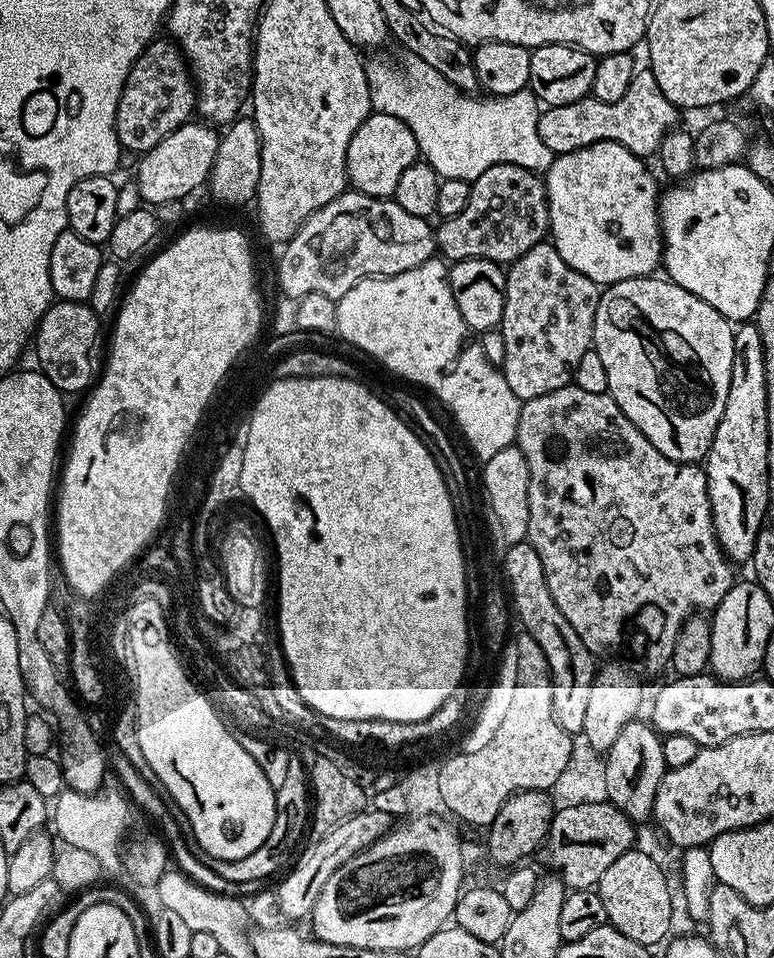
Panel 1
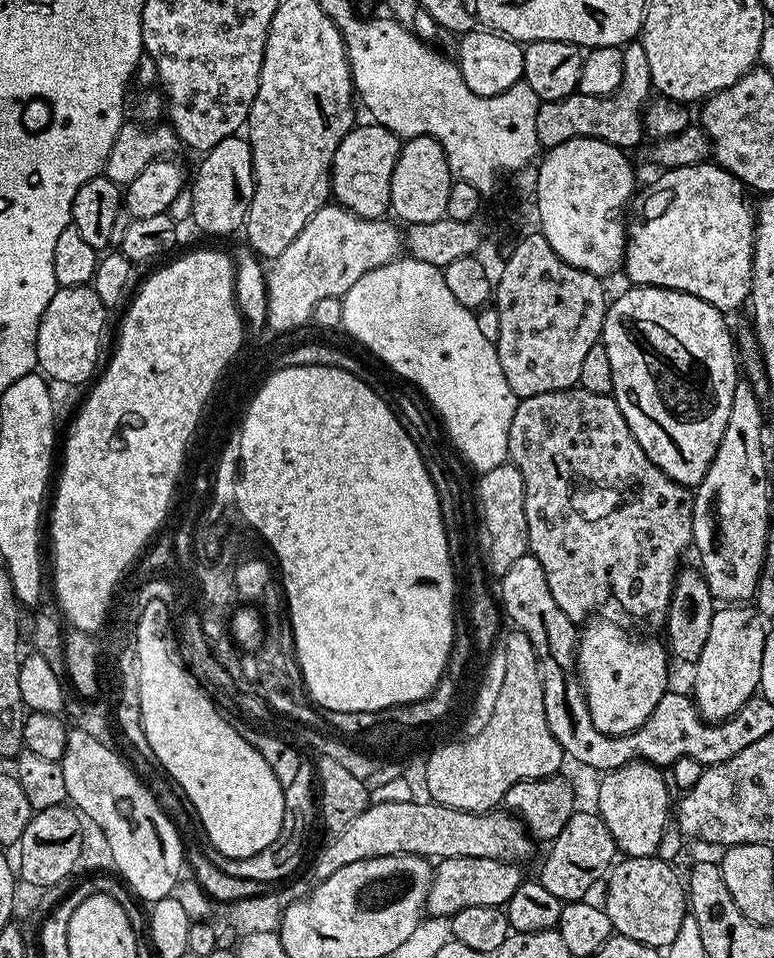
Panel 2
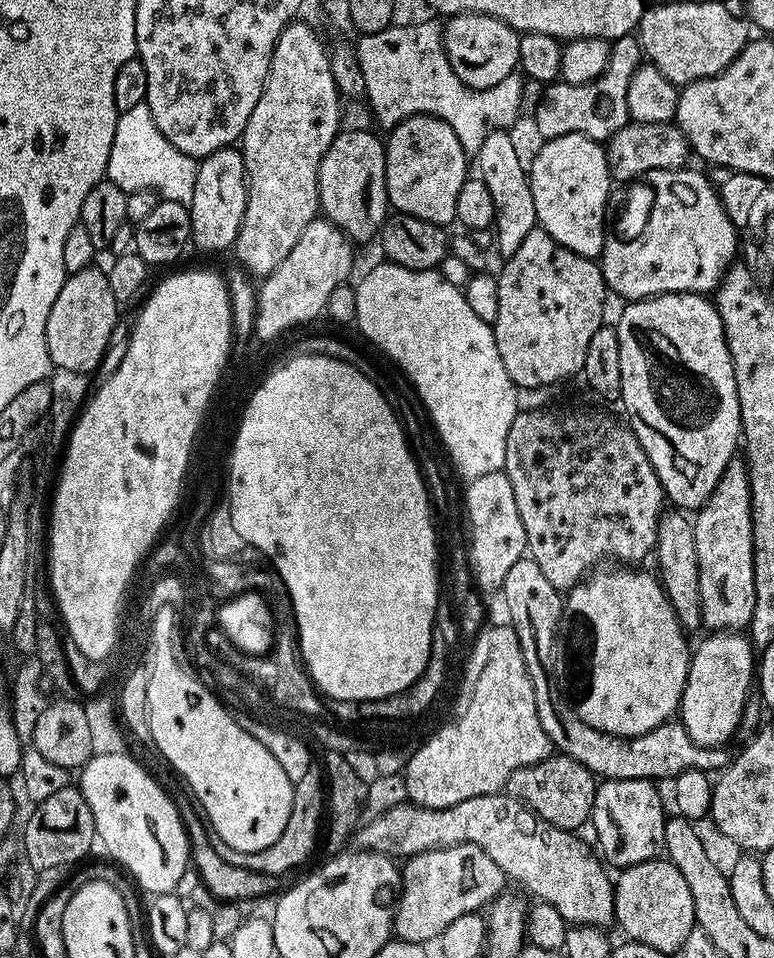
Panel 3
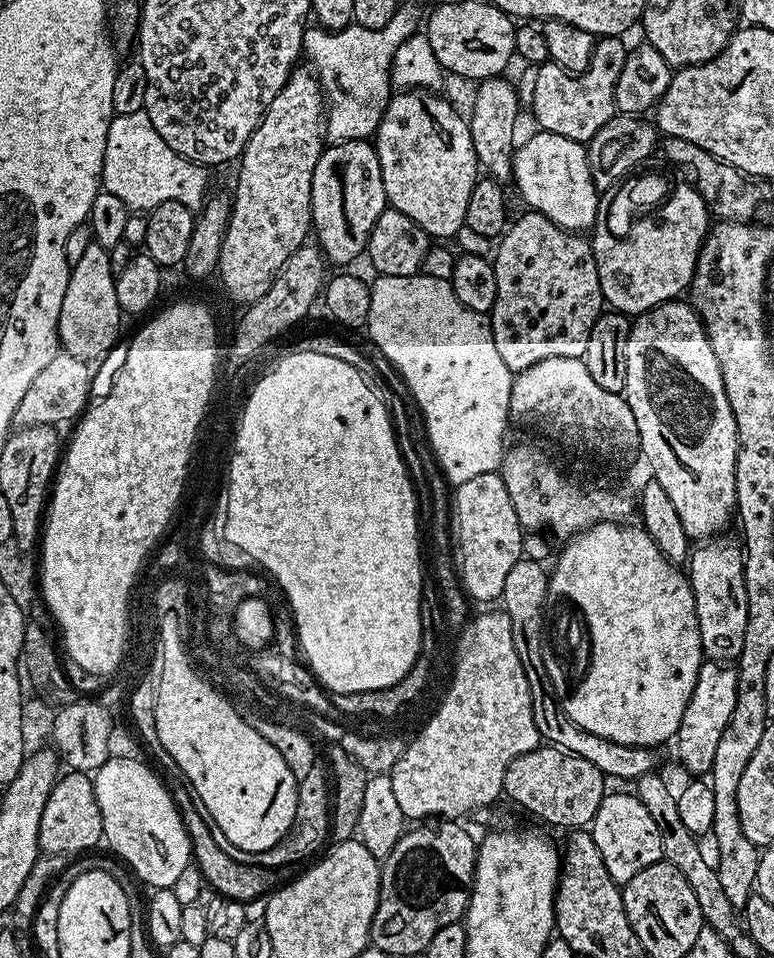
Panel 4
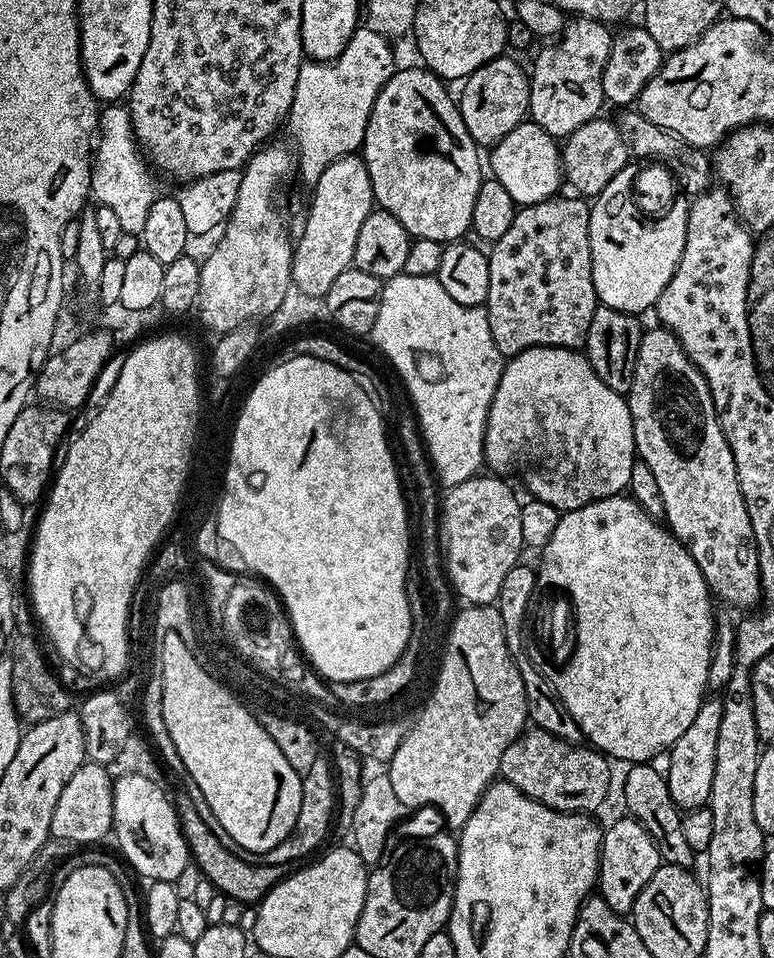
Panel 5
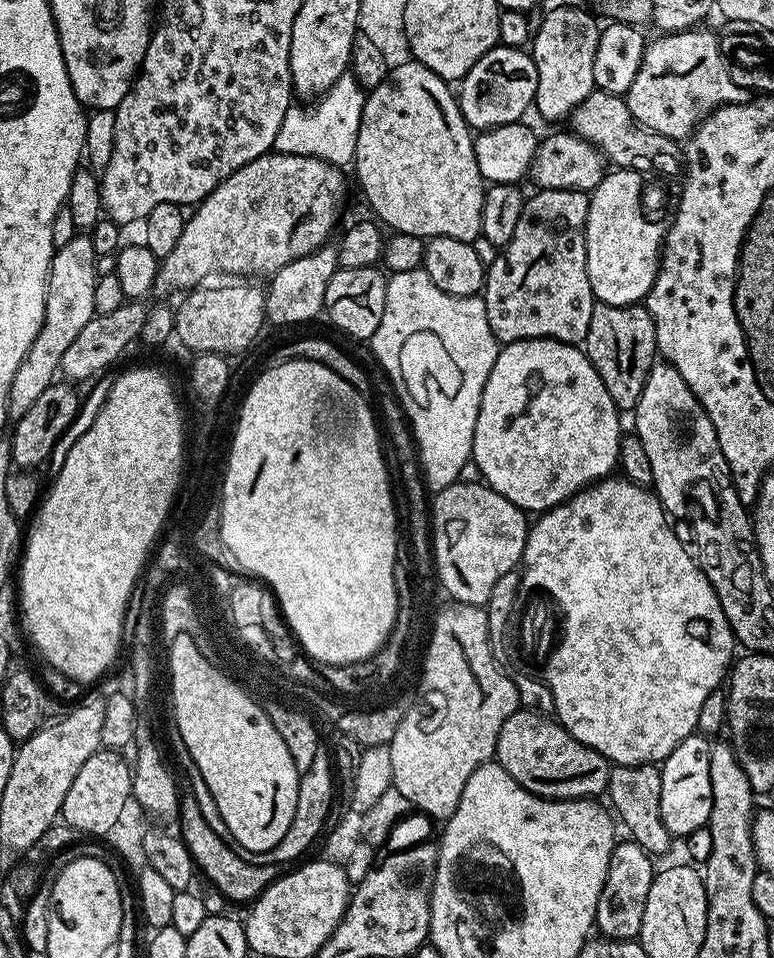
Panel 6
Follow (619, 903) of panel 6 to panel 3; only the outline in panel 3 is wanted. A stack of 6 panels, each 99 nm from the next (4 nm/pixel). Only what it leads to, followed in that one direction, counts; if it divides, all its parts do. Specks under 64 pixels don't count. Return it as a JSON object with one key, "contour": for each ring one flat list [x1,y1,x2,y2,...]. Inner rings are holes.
{"contour":[[600,780,597,783,590,828,596,831,599,855,616,870,655,860,664,847,666,811,656,788,659,787,651,780]]}

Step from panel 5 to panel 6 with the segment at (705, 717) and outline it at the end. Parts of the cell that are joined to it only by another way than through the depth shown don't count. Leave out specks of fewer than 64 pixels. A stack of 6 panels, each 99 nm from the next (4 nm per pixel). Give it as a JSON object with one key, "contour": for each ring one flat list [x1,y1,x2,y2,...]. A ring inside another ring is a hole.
{"contour":[[693,734,685,738,666,759,662,761,662,822,674,838,687,838,694,830,705,827,712,809,710,786,709,737]]}

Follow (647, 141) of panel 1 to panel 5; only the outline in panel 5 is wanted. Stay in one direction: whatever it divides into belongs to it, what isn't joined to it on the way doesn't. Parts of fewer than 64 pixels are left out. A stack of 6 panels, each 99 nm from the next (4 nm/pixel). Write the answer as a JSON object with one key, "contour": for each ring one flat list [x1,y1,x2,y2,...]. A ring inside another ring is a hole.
{"contour":[[578,16,565,23,558,39,542,49,530,67,527,115,531,123,542,126,553,138,567,138,578,126,586,126,586,122,601,115,600,107,606,104,602,70,606,58,610,58,613,35,613,29,603,20,591,20,588,16]]}

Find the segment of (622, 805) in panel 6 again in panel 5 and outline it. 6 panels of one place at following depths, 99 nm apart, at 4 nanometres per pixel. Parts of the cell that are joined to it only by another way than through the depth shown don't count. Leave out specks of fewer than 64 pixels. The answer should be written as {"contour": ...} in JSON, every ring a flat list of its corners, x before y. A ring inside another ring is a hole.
{"contour":[[652,762,631,765,624,776,624,804,628,807,627,815,637,820,650,834,654,846,658,846,661,861,666,864,677,864,686,869,691,869,694,853,682,835,682,822,684,816,681,809,677,808,674,798,670,794,667,775,656,769]]}

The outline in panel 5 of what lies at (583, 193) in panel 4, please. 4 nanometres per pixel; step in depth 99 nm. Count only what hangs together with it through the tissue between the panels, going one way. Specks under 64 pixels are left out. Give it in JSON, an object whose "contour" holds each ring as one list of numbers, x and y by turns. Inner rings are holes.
{"contour":[[523,122,514,126,505,137,490,148,492,157,486,164,492,167,491,179,506,186,517,206,537,204,557,195,562,188,562,148,542,126]]}

